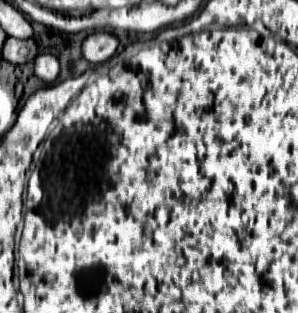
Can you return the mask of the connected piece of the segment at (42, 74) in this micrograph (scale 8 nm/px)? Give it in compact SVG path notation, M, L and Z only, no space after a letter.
M50 53L38 55L34 73L36 73L42 81L52 83L52 81L58 77L58 73L60 73L60 61L58 61L58 57L56 57L56 55L50 55Z

